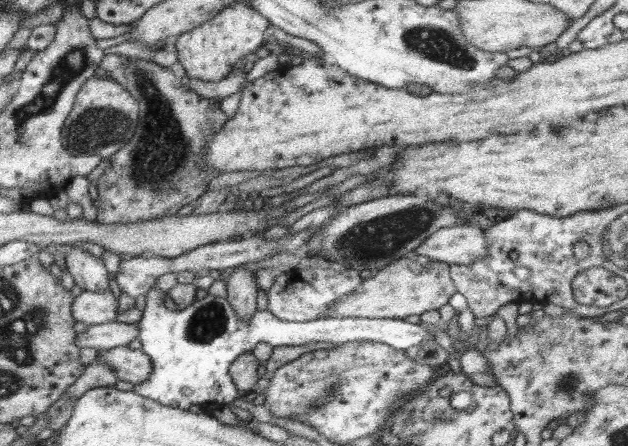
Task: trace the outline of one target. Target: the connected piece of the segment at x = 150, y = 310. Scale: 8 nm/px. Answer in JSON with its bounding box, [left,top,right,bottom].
[133,287,432,410]

